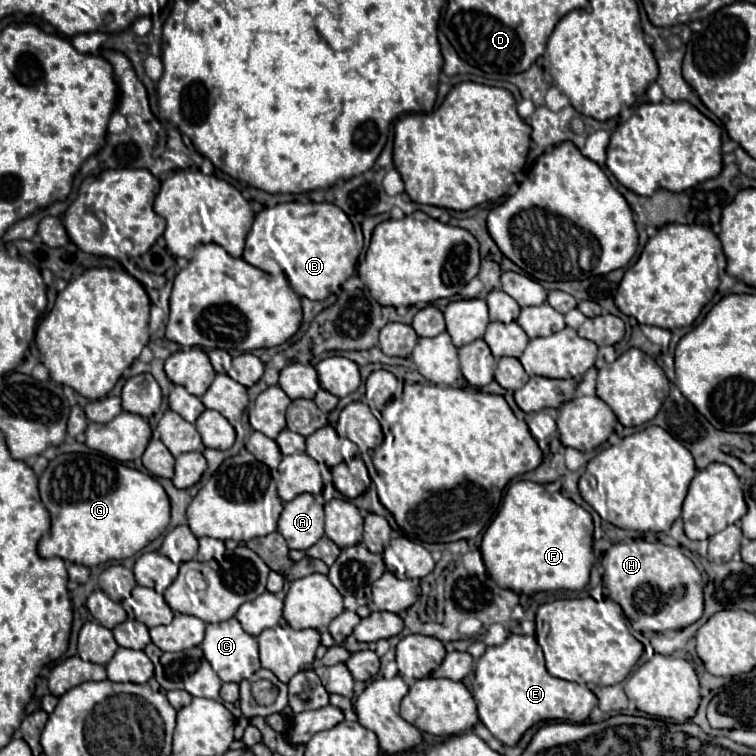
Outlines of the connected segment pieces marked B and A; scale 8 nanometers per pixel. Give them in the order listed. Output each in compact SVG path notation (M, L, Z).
M286 202L276 204L274 208L264 208L256 214L246 238L242 258L252 266L258 266L258 252L268 250L270 258L280 264L282 272L286 274L290 286L298 296L306 296L310 300L324 300L356 272L356 262L363 247L361 225L352 224L349 216L338 206L328 202Z
M300 494L284 504L278 520L278 532L286 538L288 548L308 550L324 536L324 507L312 494Z

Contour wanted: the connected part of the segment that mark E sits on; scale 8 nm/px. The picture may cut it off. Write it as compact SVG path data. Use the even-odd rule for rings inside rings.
M510 634L504 644L488 646L476 662L472 696L478 704L478 716L486 728L506 746L514 746L520 736L542 720L584 722L598 698L582 684L560 680L548 674L544 654L532 636Z

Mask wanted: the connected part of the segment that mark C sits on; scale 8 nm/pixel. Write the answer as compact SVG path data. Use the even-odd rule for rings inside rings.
M230 618L226 622L206 626L206 638L202 642L202 652L204 652L206 660L210 662L210 666L214 668L214 672L222 678L222 682L238 684L238 682L250 678L260 668L256 646L258 646L256 638L246 634L236 618Z

